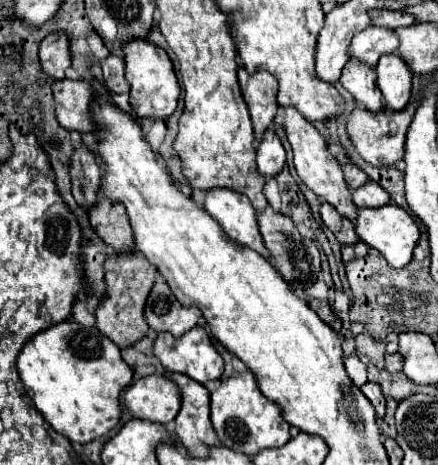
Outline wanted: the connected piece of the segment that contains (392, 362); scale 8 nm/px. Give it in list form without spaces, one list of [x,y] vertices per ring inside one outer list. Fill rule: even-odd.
[[[393,353],[393,355],[385,355],[385,369],[389,373],[397,373],[403,369],[403,357],[399,353]]]

